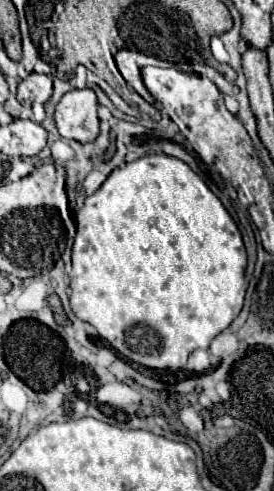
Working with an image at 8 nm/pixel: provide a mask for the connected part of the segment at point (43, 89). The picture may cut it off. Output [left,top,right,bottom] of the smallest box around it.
[18,73,52,107]

